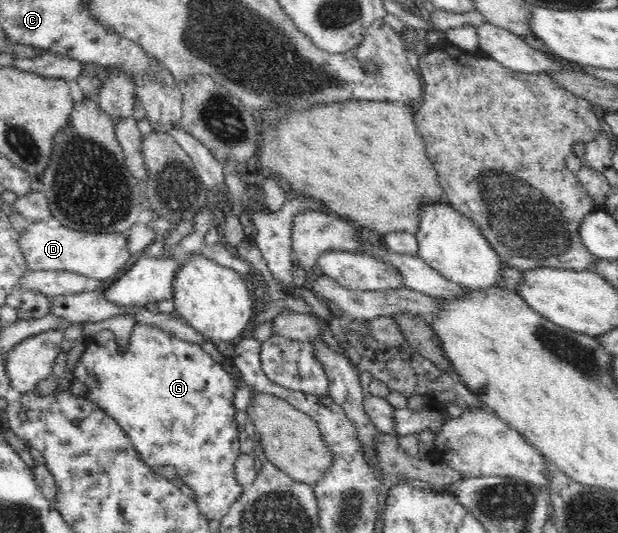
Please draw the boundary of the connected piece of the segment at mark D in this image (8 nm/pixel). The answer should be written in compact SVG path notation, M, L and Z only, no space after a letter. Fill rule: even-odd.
M45 220L30 222L20 233L21 250L25 256L25 262L29 270L33 271L70 271L79 275L85 275L99 281L104 281L113 277L121 268L125 268L125 263L131 259L131 254L127 249L127 236L125 233L85 233L75 231L61 225L49 225Z

